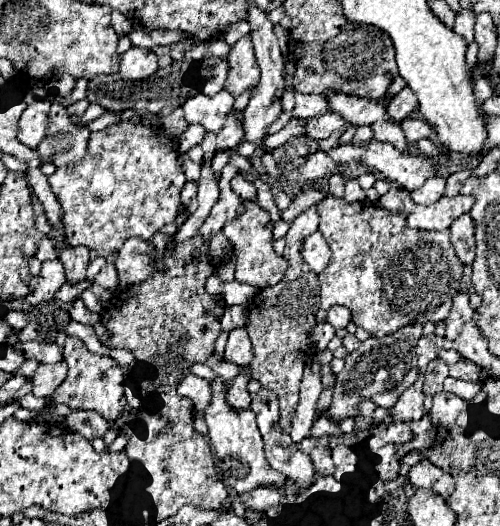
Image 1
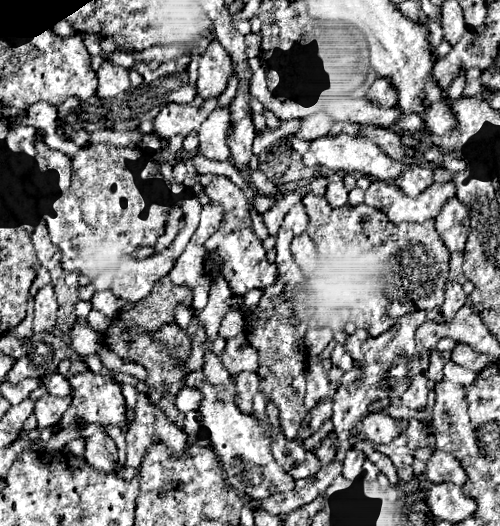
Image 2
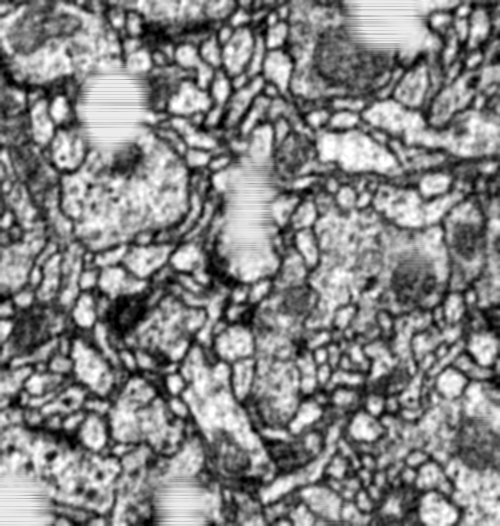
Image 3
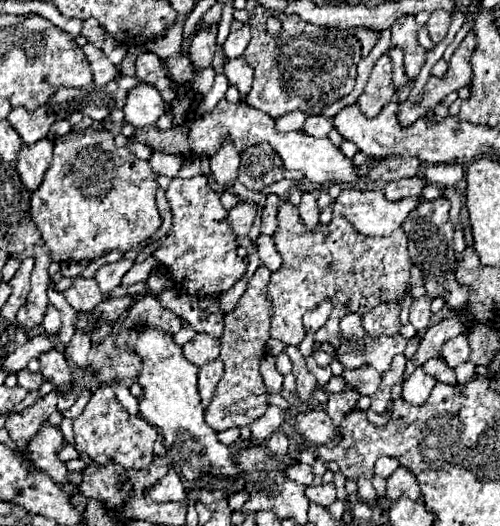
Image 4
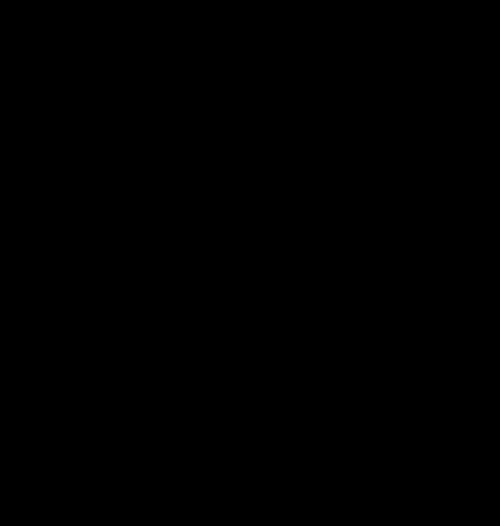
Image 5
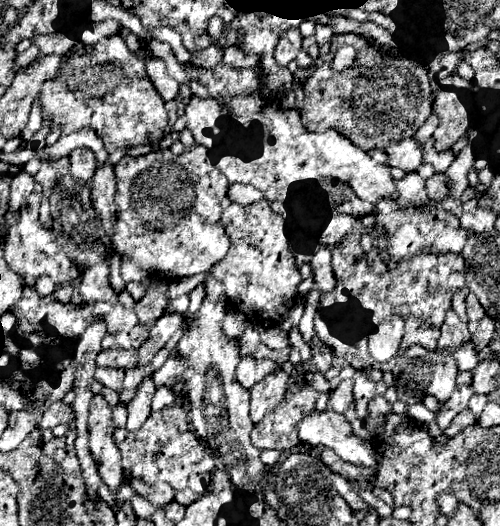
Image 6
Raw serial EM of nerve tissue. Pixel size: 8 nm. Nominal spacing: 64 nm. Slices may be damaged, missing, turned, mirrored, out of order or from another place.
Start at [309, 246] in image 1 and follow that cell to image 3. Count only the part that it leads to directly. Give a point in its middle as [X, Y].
[305, 243]

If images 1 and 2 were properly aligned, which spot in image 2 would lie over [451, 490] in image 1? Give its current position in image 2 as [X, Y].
[465, 479]

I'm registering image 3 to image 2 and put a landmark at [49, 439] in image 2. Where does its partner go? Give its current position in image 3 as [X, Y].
[41, 411]

